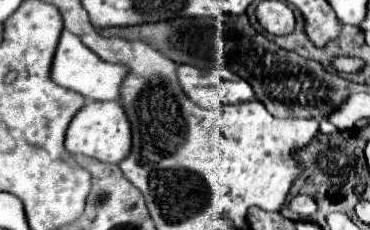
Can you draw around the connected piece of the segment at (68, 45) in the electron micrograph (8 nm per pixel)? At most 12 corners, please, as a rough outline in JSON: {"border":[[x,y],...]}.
{"border":[[61,31],[51,77],[89,101],[117,101],[129,69]]}

